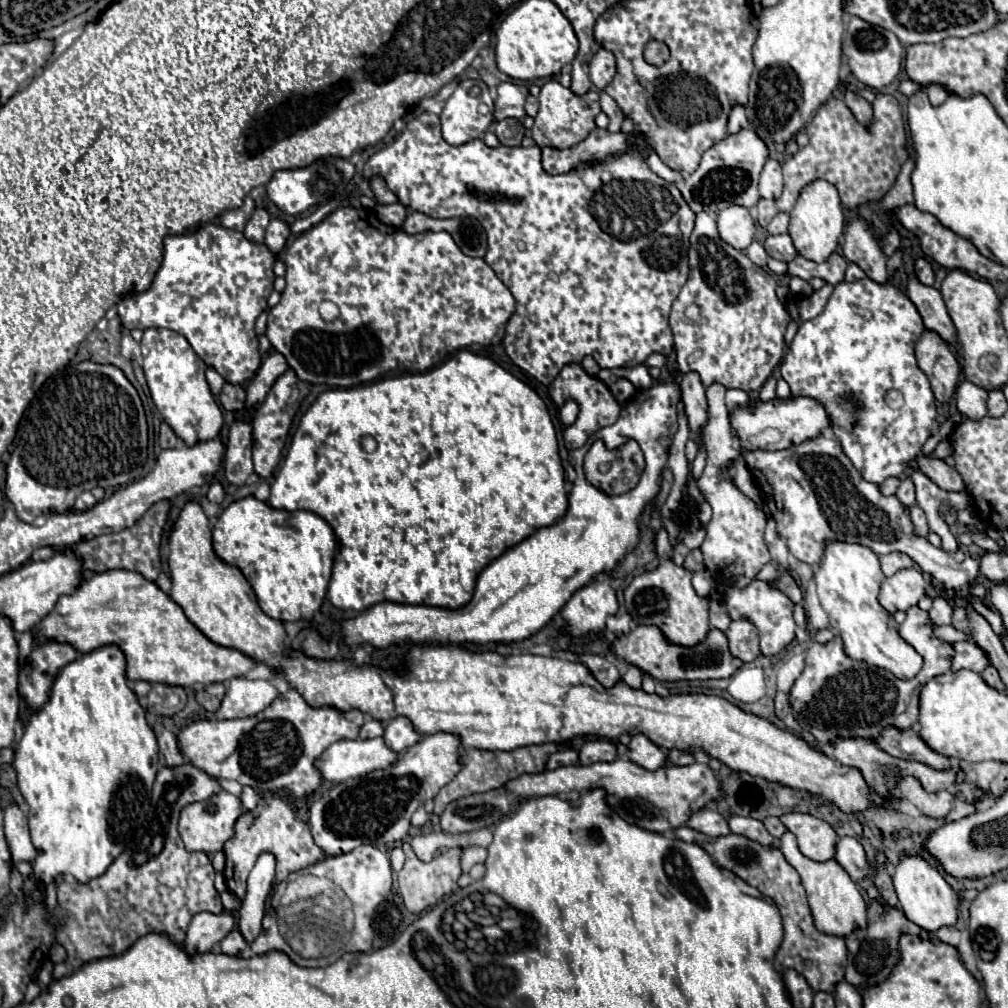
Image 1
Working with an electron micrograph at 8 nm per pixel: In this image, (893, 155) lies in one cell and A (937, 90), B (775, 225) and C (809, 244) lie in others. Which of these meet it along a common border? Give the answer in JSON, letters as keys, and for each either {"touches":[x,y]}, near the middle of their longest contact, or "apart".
{"A":"apart","B":{"touches":[780,212]},"C":{"touches":[810,182]}}

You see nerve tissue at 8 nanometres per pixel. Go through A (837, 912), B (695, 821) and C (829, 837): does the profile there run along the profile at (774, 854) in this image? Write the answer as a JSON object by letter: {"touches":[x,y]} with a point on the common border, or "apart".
{"A":{"touches":[806,896]},"B":{"touches":[705,834]},"C":"apart"}

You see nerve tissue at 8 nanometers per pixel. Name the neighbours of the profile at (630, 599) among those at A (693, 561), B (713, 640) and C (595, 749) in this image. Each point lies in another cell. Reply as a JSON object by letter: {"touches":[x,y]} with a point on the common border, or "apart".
{"A":{"touches":[687,569]},"B":{"touches":[668,638]},"C":"apart"}

